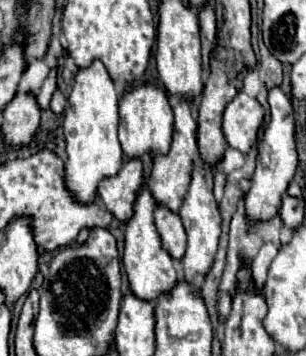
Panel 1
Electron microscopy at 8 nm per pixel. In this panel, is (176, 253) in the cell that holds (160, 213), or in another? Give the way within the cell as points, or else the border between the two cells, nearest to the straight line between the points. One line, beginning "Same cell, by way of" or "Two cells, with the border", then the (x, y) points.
Same cell, by way of (160, 222)

